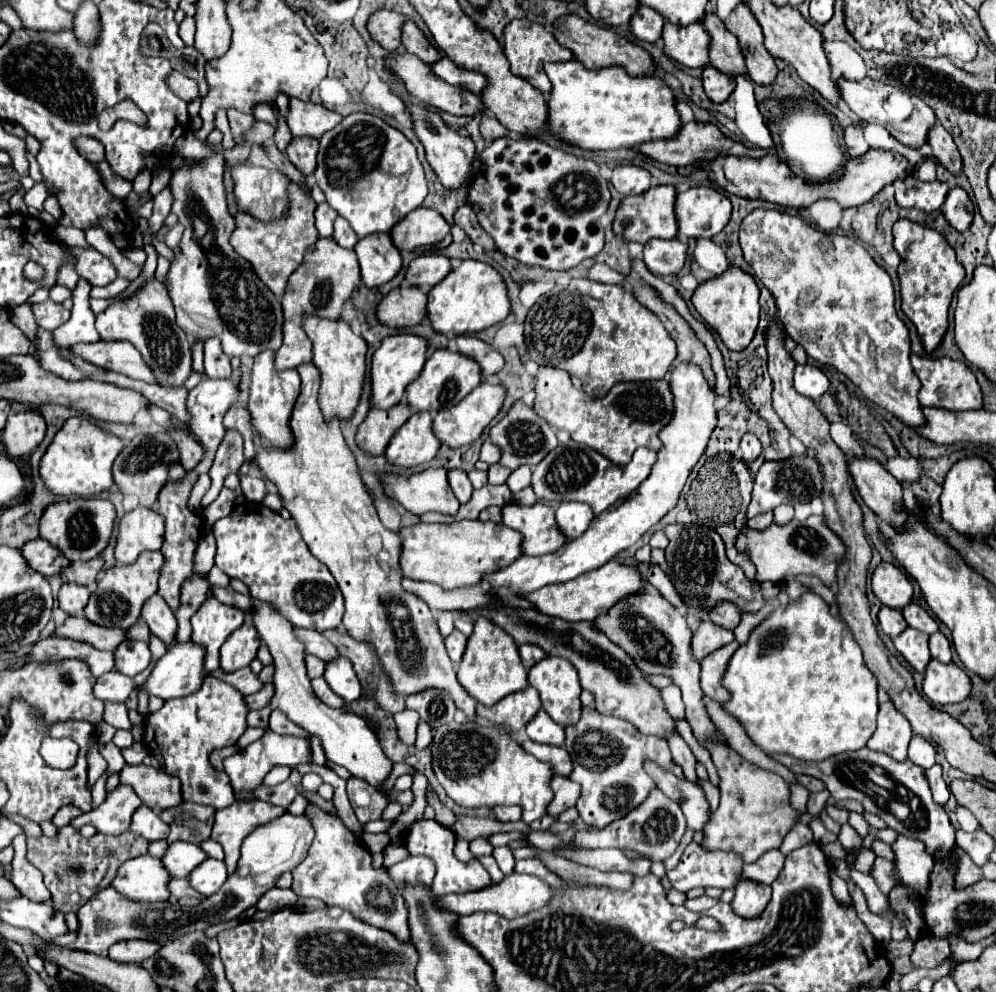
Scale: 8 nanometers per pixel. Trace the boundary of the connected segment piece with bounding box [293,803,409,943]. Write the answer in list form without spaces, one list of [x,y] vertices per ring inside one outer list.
[[[315,803],[305,809],[311,815],[315,825],[315,839],[309,847],[309,853],[303,863],[293,869],[293,891],[299,897],[321,899],[325,905],[337,905],[347,909],[363,923],[369,923],[377,929],[389,931],[397,941],[409,941],[409,925],[407,925],[407,905],[401,889],[389,877],[387,869],[375,869],[371,861],[371,853],[353,835],[337,815],[331,815],[317,807]]]

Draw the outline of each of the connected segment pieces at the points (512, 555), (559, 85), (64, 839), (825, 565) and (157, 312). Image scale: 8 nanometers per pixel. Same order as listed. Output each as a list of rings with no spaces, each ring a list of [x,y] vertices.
[[[457,521],[457,523],[417,523],[401,529],[403,535],[403,575],[413,581],[437,583],[443,589],[477,585],[483,573],[493,573],[511,565],[521,555],[523,535],[493,521]]]
[[[571,59],[567,63],[547,63],[545,73],[553,85],[549,99],[549,131],[561,135],[565,141],[583,149],[619,149],[633,147],[645,141],[675,137],[681,129],[681,119],[675,109],[673,91],[659,77],[633,77],[623,67],[603,67],[585,69],[579,61]]]
[[[61,827],[55,839],[45,835],[27,837],[27,859],[43,873],[45,885],[53,897],[51,905],[55,911],[61,911],[61,913],[69,913],[69,911],[75,913],[79,907],[83,907],[83,903],[87,903],[99,891],[105,877],[111,883],[117,875],[117,869],[125,861],[145,855],[147,849],[149,849],[149,843],[131,831],[121,833],[117,837],[97,833],[95,837],[85,839],[79,835],[77,829]]]
[[[811,515],[805,521],[791,519],[785,525],[771,523],[763,531],[745,527],[741,529],[735,547],[739,553],[745,553],[753,561],[757,569],[755,581],[759,583],[763,581],[781,583],[781,579],[789,575],[815,575],[825,585],[831,587],[837,579],[839,557],[843,557],[843,541],[839,541],[839,537],[835,537],[835,533],[827,529],[823,515]]]
[[[149,279],[133,295],[111,303],[97,315],[95,327],[105,341],[129,341],[143,355],[161,385],[183,385],[191,373],[191,343],[183,329],[175,325],[175,311],[167,289],[157,279]]]

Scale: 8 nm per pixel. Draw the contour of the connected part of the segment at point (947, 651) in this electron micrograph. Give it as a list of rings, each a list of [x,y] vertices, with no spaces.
[[[937,631],[929,637],[929,649],[931,649],[933,659],[937,659],[941,663],[951,663],[951,645],[941,631]]]

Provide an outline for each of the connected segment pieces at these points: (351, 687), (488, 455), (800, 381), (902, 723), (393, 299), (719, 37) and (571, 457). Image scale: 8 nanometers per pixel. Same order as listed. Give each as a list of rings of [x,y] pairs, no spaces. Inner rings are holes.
[[[339,657],[337,661],[327,663],[325,679],[327,679],[329,687],[339,697],[343,697],[347,703],[357,701],[361,697],[361,685],[359,685],[359,679],[357,679],[357,675],[355,675],[353,665],[351,665],[349,659]]]
[[[485,441],[483,447],[481,447],[481,457],[479,457],[479,459],[485,461],[485,463],[489,463],[489,465],[493,465],[493,463],[499,461],[499,457],[501,457],[499,449],[497,449],[491,441]]]
[[[797,365],[795,367],[795,389],[797,393],[819,399],[829,389],[829,379],[825,373],[813,365]]]
[[[887,701],[879,705],[877,729],[867,741],[867,747],[883,751],[889,757],[895,757],[895,761],[905,761],[911,735],[913,733],[909,721],[903,715],[899,715],[899,711],[891,705],[891,701]]]
[[[401,285],[379,303],[377,317],[395,329],[419,325],[427,317],[427,295],[413,285]]]
[[[707,13],[707,17],[703,19],[703,25],[707,27],[707,33],[711,35],[711,65],[717,71],[731,77],[745,75],[747,73],[745,57],[741,53],[737,37],[729,33],[723,21],[713,13]]]
[[[569,441],[563,445],[563,461],[561,461],[561,447],[551,451],[533,473],[531,487],[535,489],[535,495],[539,501],[549,505],[559,505],[563,501],[583,501],[593,507],[593,513],[599,515],[605,509],[609,509],[613,503],[617,503],[621,497],[633,495],[633,491],[639,489],[639,485],[649,477],[653,463],[657,461],[657,451],[651,449],[637,449],[631,463],[627,465],[615,465],[603,455],[599,455],[595,449],[587,445],[579,445],[575,441]]]

